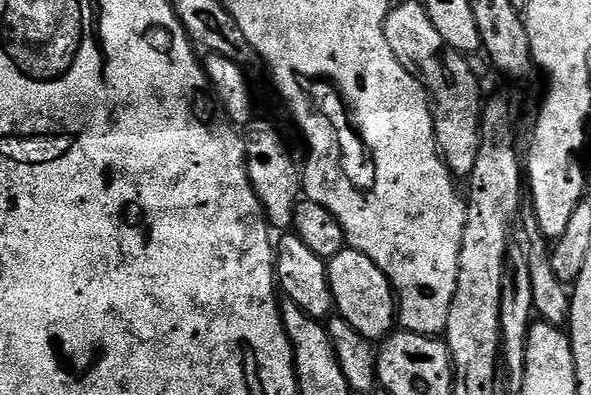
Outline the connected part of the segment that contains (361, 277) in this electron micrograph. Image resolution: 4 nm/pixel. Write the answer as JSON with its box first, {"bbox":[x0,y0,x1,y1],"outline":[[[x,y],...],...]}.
{"bbox":[327,248,399,340],"outline":[[[352,248],[339,251],[328,259],[327,265],[336,313],[345,318],[347,324],[355,328],[355,332],[367,339],[384,340],[394,333],[395,323],[399,318],[395,291],[378,266],[367,256],[363,256],[363,252]]]}

